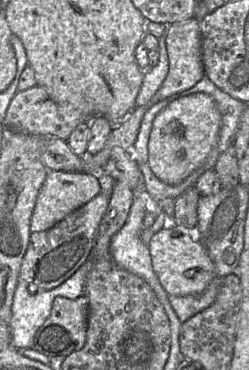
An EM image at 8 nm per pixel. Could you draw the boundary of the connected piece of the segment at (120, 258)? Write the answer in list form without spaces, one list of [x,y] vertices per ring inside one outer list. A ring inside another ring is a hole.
[[[136,193],[133,197],[133,202],[130,207],[130,211],[126,222],[121,229],[111,238],[109,252],[114,263],[121,269],[131,272],[141,277],[153,290],[159,301],[161,302],[167,317],[170,322],[171,329],[171,345],[172,343],[180,342],[180,330],[182,323],[177,317],[175,311],[168,300],[168,294],[161,286],[155,271],[152,267],[151,256],[148,245],[146,245],[141,239],[141,232],[143,230],[143,219],[146,212],[149,210],[151,203],[146,198],[144,193]]]

